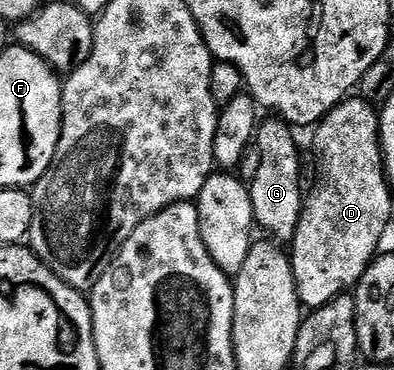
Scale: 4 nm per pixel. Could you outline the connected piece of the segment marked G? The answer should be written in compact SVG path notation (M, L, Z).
M270 116L270 119L257 127L254 138L254 144L258 146L260 154L256 176L249 185L255 223L275 239L293 239L304 205L302 158L293 133L295 134L295 131L287 120L280 116Z

